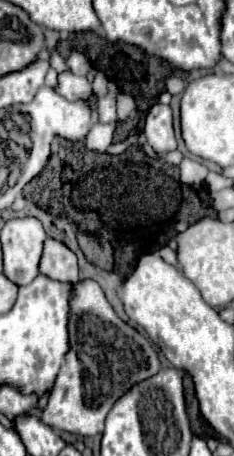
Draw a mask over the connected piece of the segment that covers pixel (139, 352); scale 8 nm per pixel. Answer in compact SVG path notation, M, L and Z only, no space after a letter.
M94 279L72 283L68 337L70 349L64 355L48 405L42 411L42 421L58 431L98 435L104 431L106 415L114 403L136 383L158 375L162 363L154 345L116 315Z

